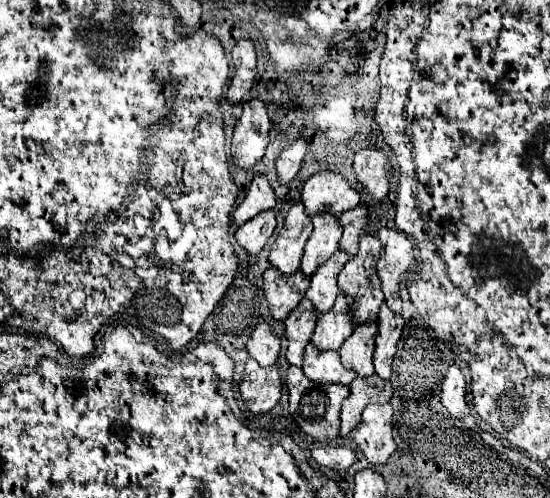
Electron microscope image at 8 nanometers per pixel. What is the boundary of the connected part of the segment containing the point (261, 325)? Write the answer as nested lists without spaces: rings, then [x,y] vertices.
[[[260,320],[252,336],[248,338],[246,348],[250,358],[254,358],[260,366],[274,366],[280,352],[280,338],[276,338],[272,328],[264,320]]]

